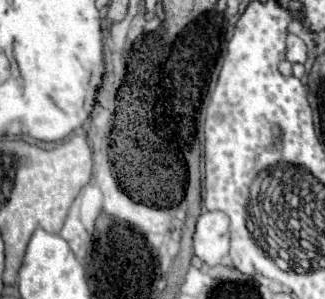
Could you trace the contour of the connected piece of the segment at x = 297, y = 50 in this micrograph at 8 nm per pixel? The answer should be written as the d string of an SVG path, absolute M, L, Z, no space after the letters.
M289 34L287 36L287 60L291 62L291 64L295 64L295 62L305 62L307 60L307 46L305 46L305 42L299 38L299 36L295 36L295 34Z

